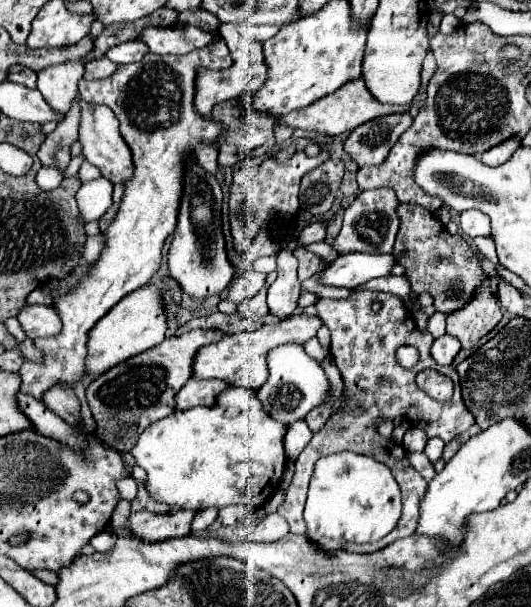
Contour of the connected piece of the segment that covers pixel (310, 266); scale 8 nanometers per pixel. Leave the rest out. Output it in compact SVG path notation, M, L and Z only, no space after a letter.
M298 247L298 249L294 251L294 255L296 255L296 259L298 259L298 279L300 279L300 281L306 281L306 279L312 277L316 271L322 271L322 269L326 269L326 267L330 265L326 259L318 257L318 255L310 253L310 251L306 251L304 247Z

